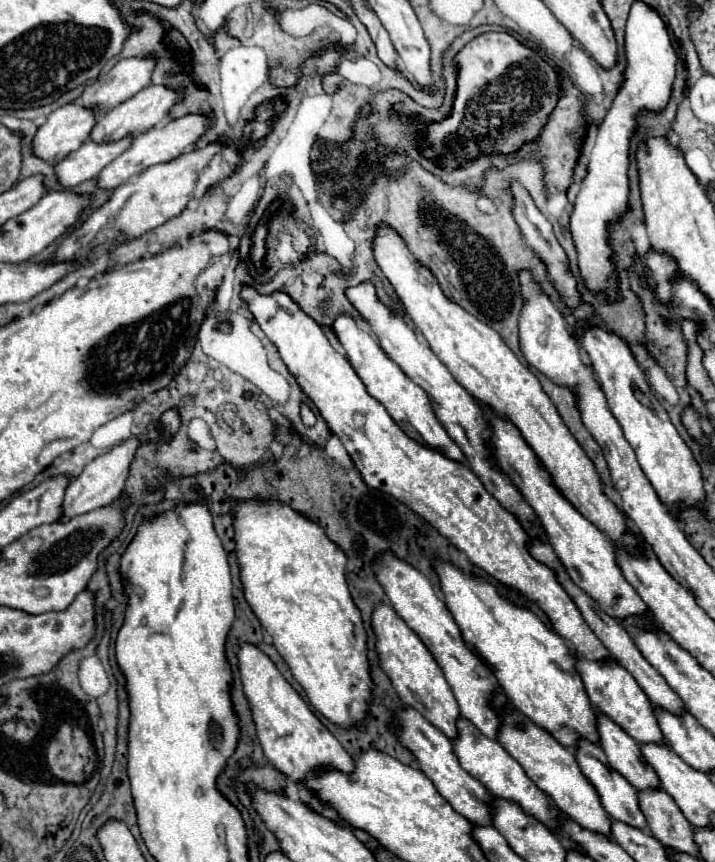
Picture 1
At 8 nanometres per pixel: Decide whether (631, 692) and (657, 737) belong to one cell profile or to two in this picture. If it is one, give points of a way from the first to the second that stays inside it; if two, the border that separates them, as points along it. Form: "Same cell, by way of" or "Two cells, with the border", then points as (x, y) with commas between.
Same cell, by way of (634, 702), (645, 708), (646, 729)

